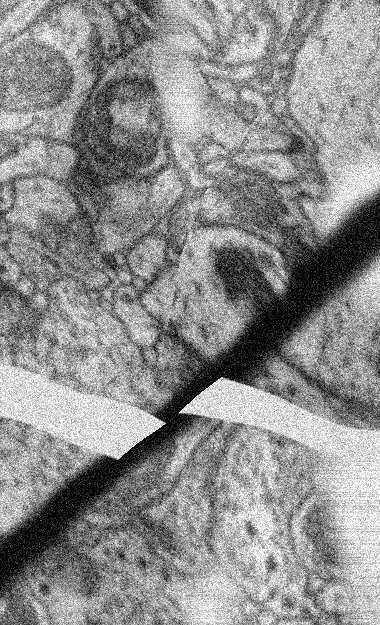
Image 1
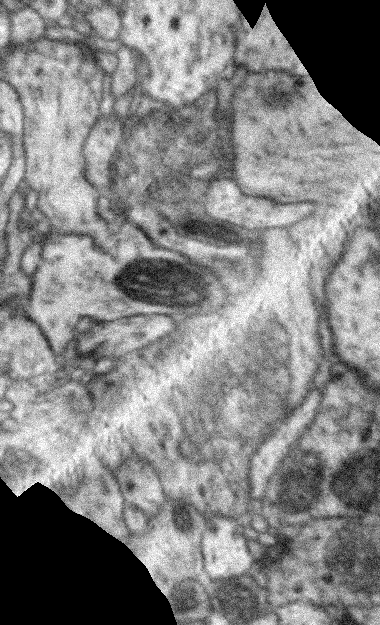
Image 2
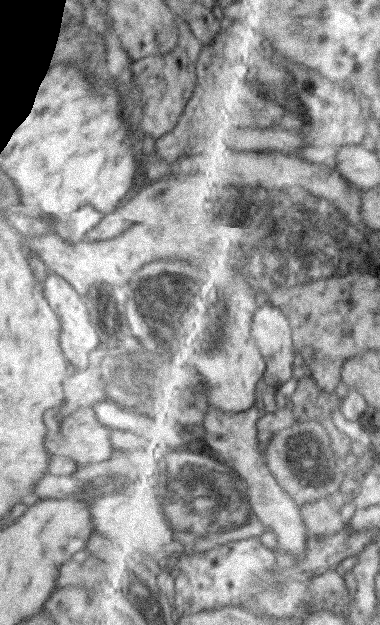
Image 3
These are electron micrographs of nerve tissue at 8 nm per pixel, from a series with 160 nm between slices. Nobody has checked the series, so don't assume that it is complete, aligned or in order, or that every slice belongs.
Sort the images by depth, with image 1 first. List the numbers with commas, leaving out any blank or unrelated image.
1, 3, 2

